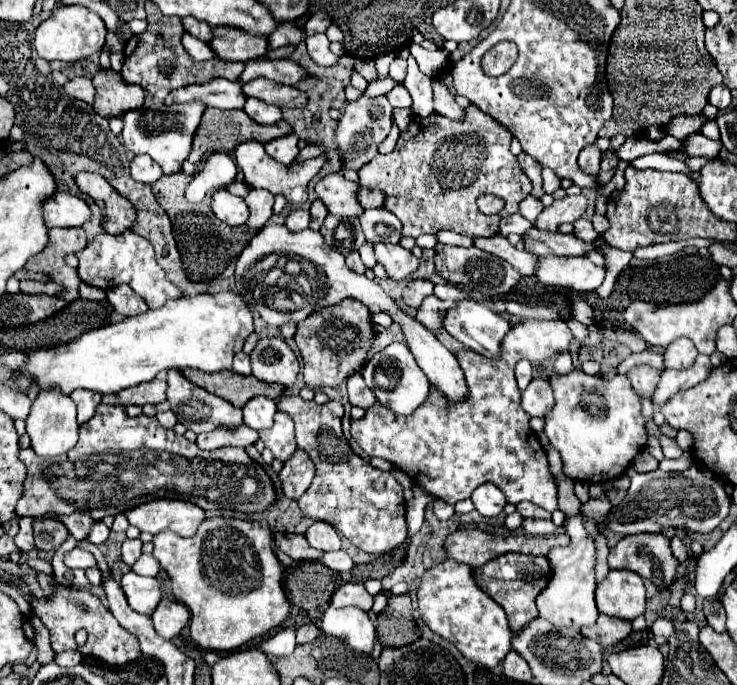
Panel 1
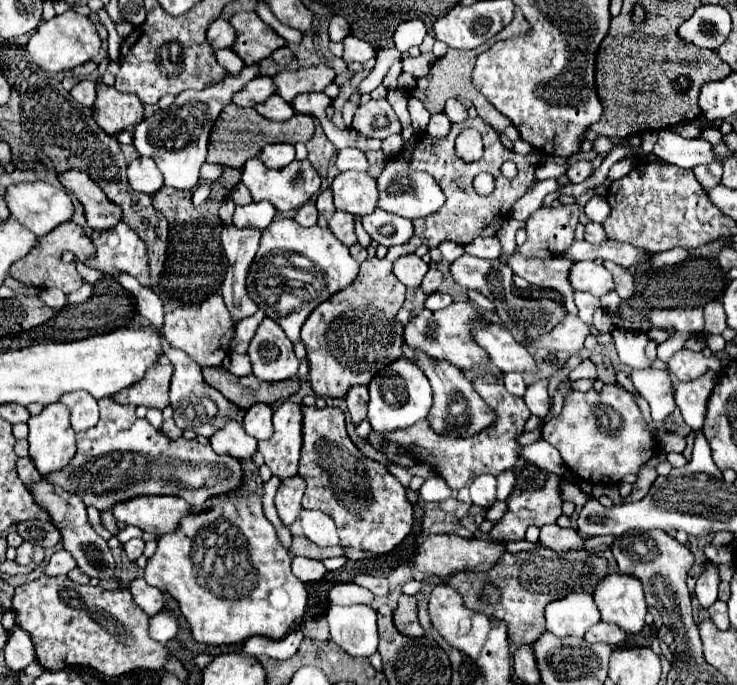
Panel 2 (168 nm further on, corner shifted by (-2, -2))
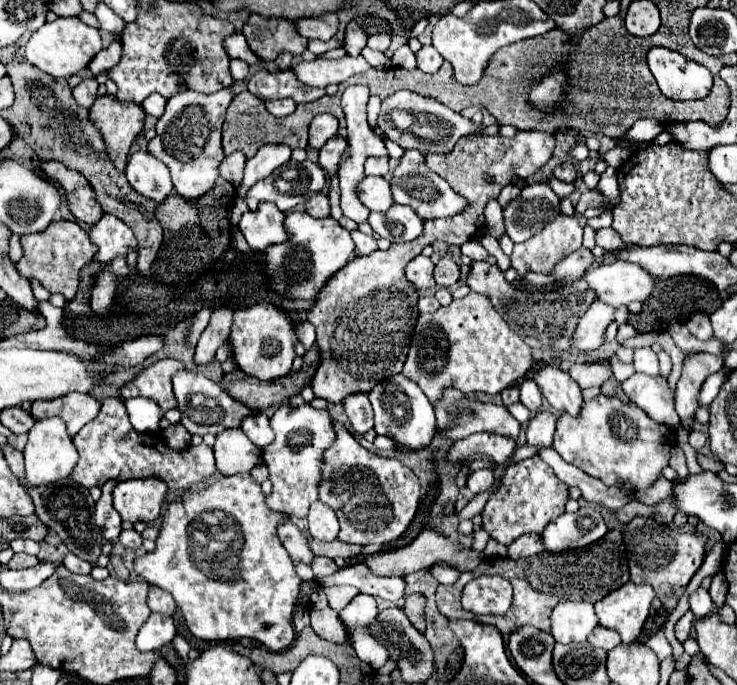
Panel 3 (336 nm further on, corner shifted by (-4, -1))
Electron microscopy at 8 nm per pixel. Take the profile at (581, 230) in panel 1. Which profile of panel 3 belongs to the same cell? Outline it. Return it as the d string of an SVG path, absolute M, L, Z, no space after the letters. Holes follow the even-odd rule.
M600 229L596 231L596 245L600 245L606 253L614 253L626 247L626 243L620 239L620 235L614 229Z

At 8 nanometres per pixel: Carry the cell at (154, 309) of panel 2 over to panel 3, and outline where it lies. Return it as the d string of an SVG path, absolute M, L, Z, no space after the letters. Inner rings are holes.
M188 369L178 371L178 375L174 375L172 383L174 383L176 399L178 399L178 409L182 413L182 421L180 423L192 435L206 435L206 433L218 435L218 433L222 433L226 429L238 429L240 421L242 421L242 413L244 413L244 417L254 413L250 407L246 407L238 399L230 397L224 391L222 385L210 381L200 371L188 371ZM208 399L212 399L212 401L208 401Z

